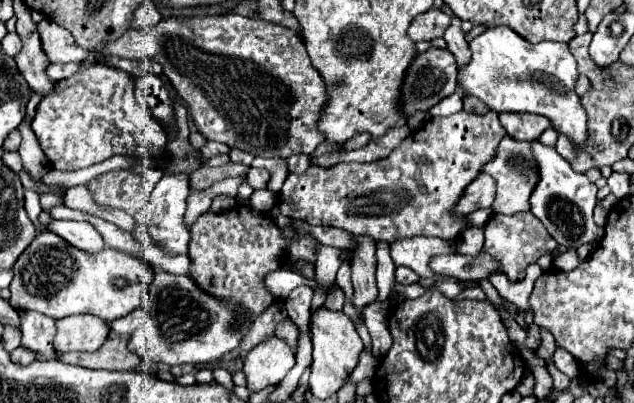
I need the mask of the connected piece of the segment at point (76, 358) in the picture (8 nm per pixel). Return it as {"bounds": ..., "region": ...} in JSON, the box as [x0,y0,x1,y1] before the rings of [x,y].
{"bounds":[58,336,142,370],"region":[[[112,336],[108,338],[100,350],[96,352],[72,352],[72,354],[60,354],[58,360],[66,364],[76,364],[84,368],[104,368],[104,370],[134,370],[142,360],[136,356],[136,352],[130,352],[128,338]]]}

